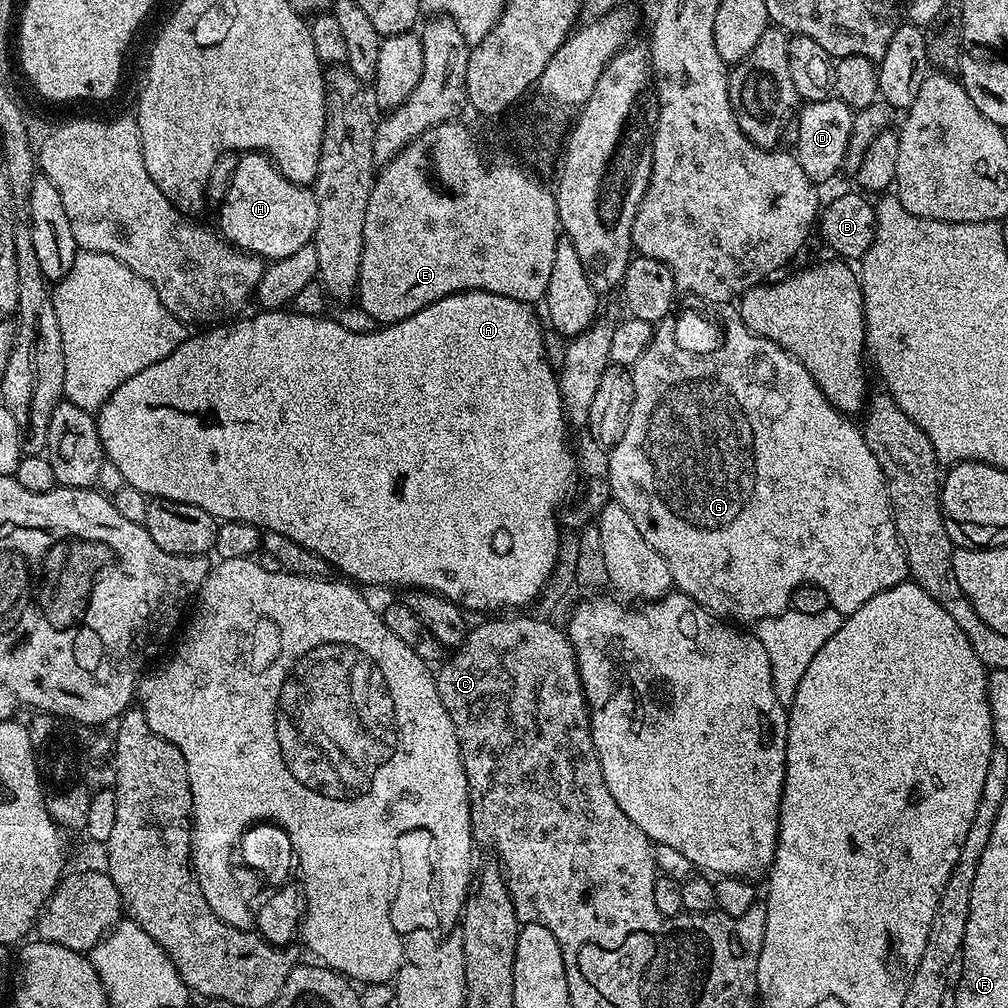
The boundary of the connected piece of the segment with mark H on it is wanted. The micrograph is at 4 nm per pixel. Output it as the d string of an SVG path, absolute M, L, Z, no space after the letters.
M245 152L237 160L240 161L232 172L232 185L229 186L228 193L224 196L224 205L220 208L219 235L233 248L250 252L268 262L292 256L294 250L302 250L302 246L313 243L318 226L315 191L311 187L287 180L262 152Z

